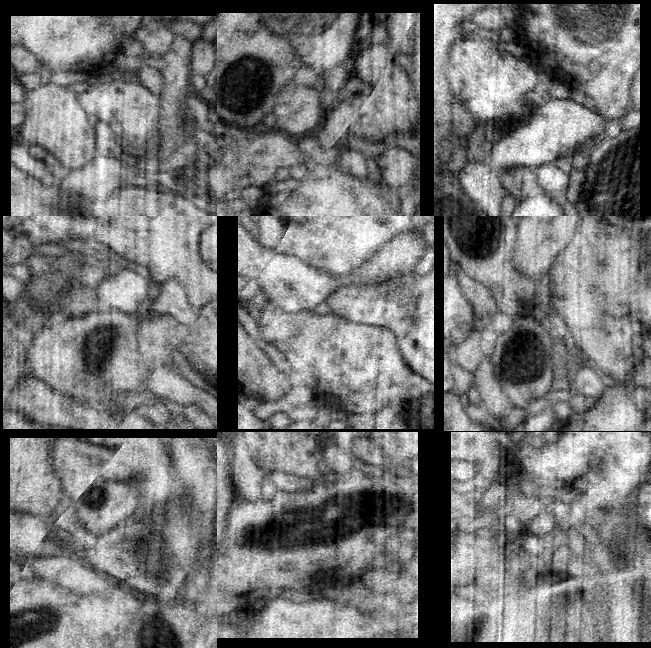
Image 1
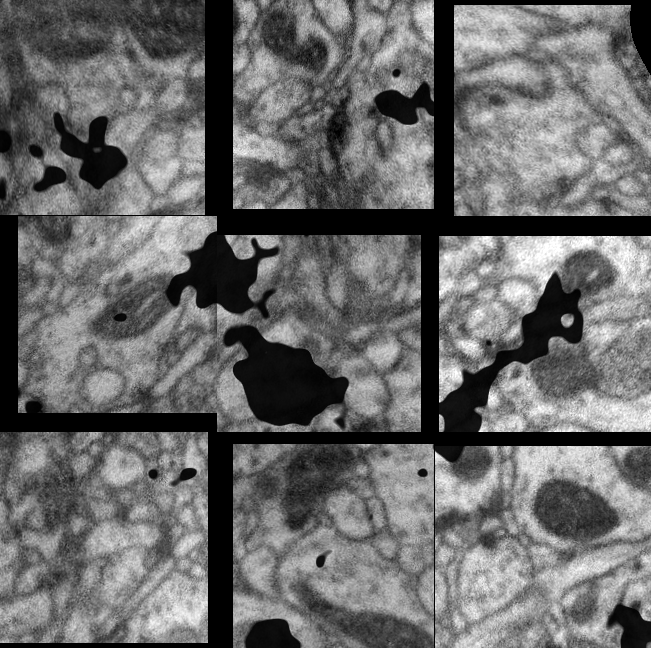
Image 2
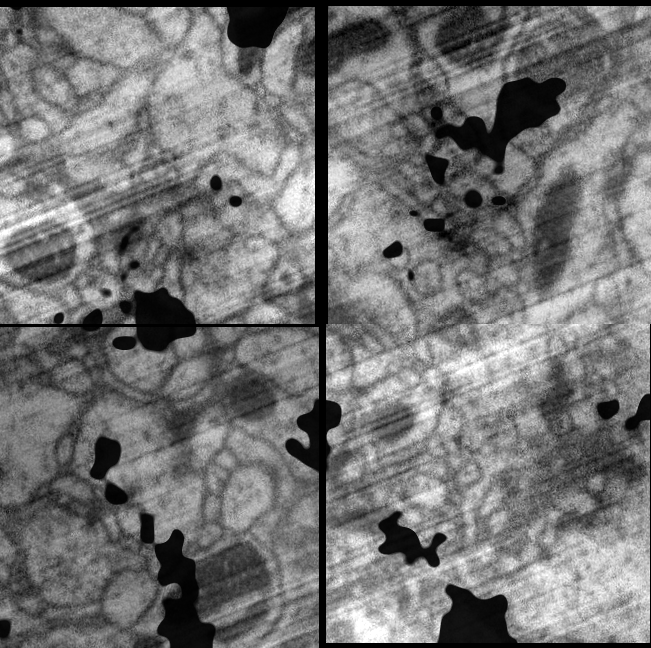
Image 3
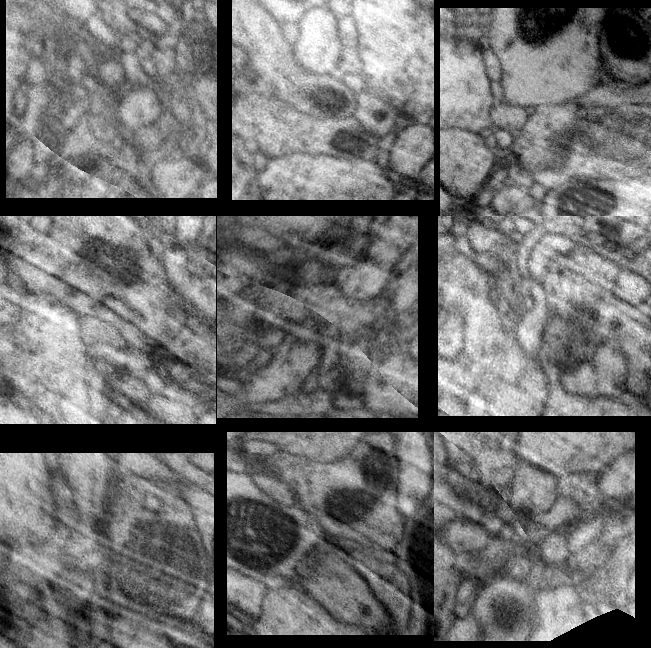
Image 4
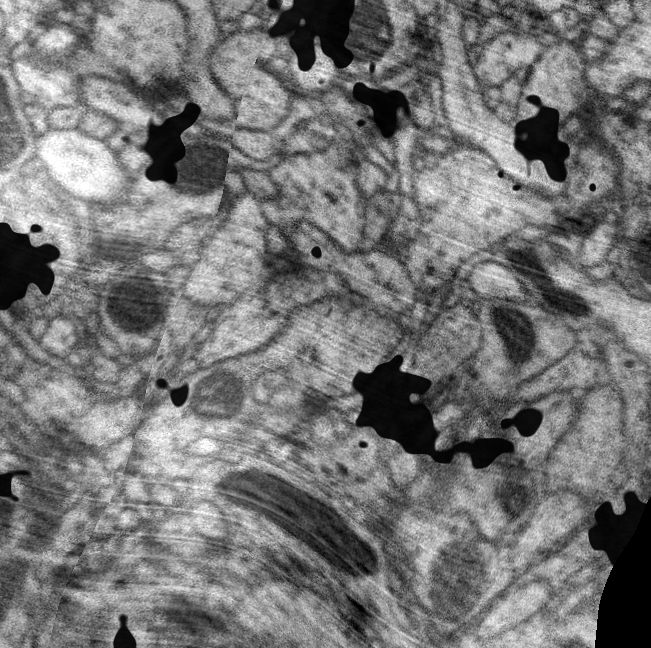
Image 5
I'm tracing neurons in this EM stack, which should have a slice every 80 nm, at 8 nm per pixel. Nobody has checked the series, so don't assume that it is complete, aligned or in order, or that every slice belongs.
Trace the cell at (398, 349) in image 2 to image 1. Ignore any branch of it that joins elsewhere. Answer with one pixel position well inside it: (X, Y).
(396, 163)

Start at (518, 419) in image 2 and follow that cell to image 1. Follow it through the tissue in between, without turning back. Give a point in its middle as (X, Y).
(374, 63)

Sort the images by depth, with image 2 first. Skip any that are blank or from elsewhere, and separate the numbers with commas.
2, 4, 3, 5, 1

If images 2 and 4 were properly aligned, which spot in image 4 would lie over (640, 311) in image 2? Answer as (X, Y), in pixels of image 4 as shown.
(633, 169)

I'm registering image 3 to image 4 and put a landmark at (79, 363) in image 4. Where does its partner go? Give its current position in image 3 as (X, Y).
(541, 241)

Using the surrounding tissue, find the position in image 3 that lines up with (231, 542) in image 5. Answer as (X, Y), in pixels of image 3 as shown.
(608, 301)

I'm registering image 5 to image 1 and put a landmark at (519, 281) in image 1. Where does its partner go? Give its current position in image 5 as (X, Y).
(136, 222)

